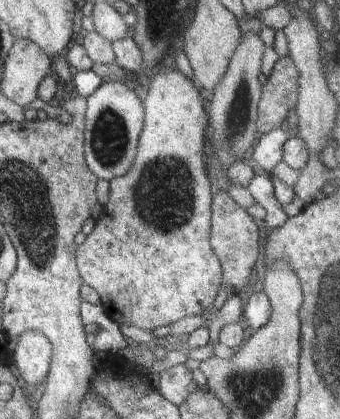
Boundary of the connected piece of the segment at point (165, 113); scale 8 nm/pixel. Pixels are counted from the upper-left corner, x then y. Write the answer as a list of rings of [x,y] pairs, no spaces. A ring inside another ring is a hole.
[[[172,63],[165,65],[159,70],[157,75],[152,78],[147,97],[145,97],[145,101],[142,104],[144,106],[144,127],[138,140],[135,160],[125,176],[114,178],[110,182],[109,201],[103,206],[93,232],[87,236],[85,243],[76,247],[75,255],[77,270],[82,282],[97,291],[101,306],[107,316],[117,324],[127,324],[144,330],[154,330],[157,327],[169,326],[184,317],[201,315],[215,301],[222,287],[222,268],[219,259],[217,259],[213,249],[210,247],[212,197],[217,186],[214,179],[207,172],[205,164],[206,130],[210,124],[208,115],[203,108],[202,97],[199,93],[200,87],[197,84],[193,84],[189,77],[185,77],[183,73],[180,73]]]

